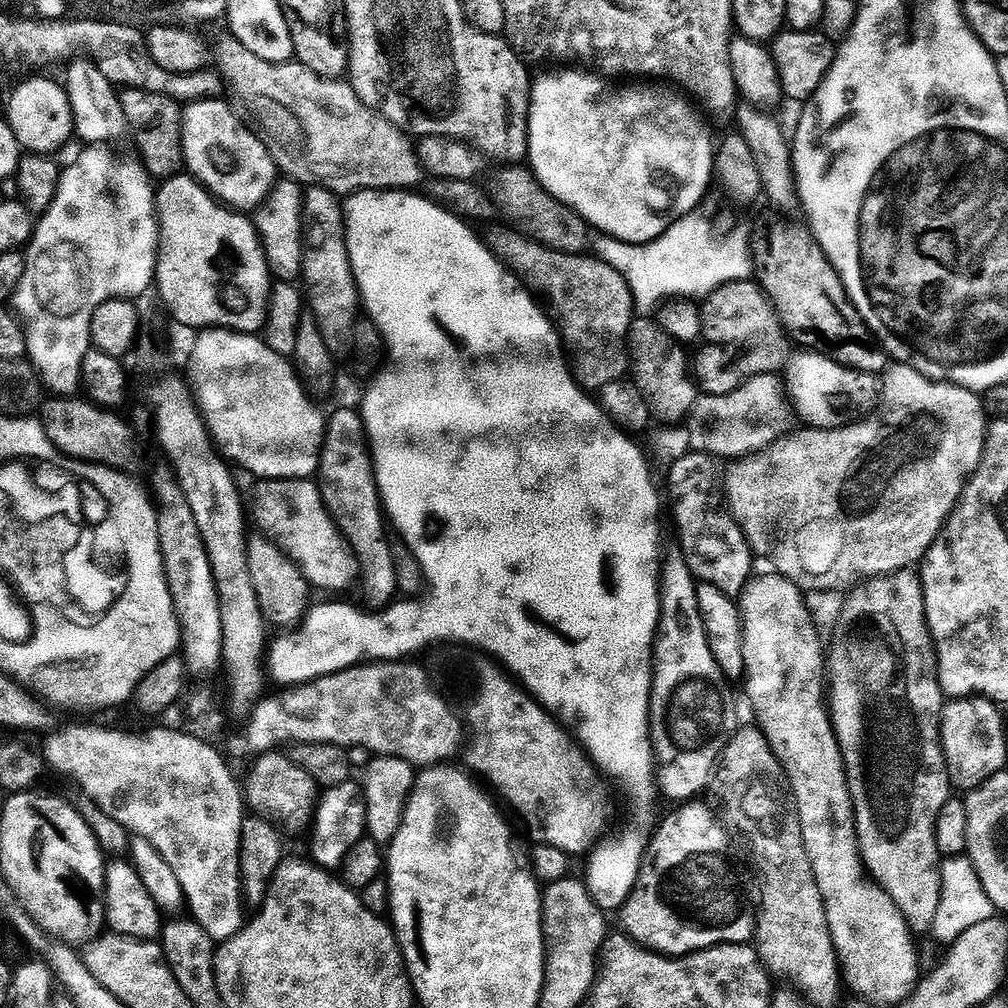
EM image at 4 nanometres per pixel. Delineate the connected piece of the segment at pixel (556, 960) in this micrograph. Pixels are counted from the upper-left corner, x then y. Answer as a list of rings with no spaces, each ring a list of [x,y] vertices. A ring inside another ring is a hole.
[[[567,876],[549,883],[541,893],[543,932],[547,940],[546,981],[543,999],[586,998],[596,994],[598,959],[610,933],[605,911],[597,906],[589,887]],[[566,966],[571,968],[566,968]]]

